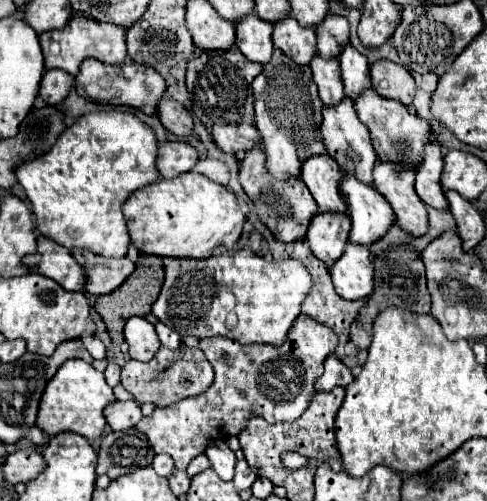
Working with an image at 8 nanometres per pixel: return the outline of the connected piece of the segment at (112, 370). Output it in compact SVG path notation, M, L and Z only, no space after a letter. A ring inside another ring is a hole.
M109 361L104 371L104 376L106 382L112 388L114 388L116 384L120 383L120 374L121 374L121 368L117 364Z

